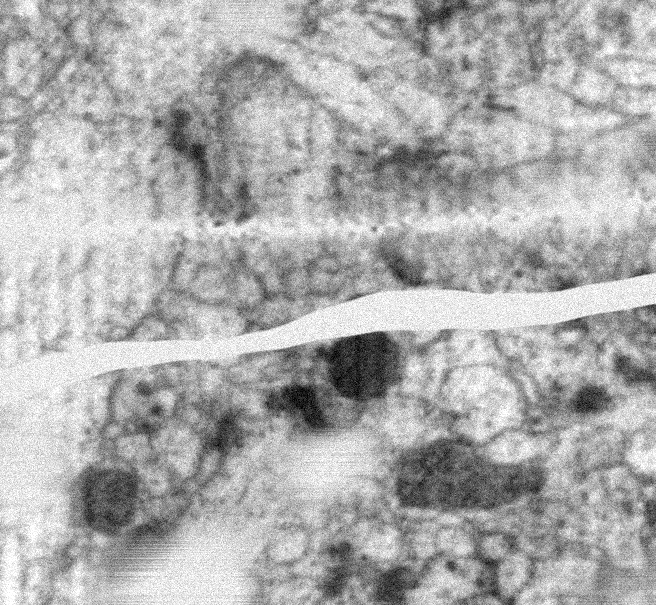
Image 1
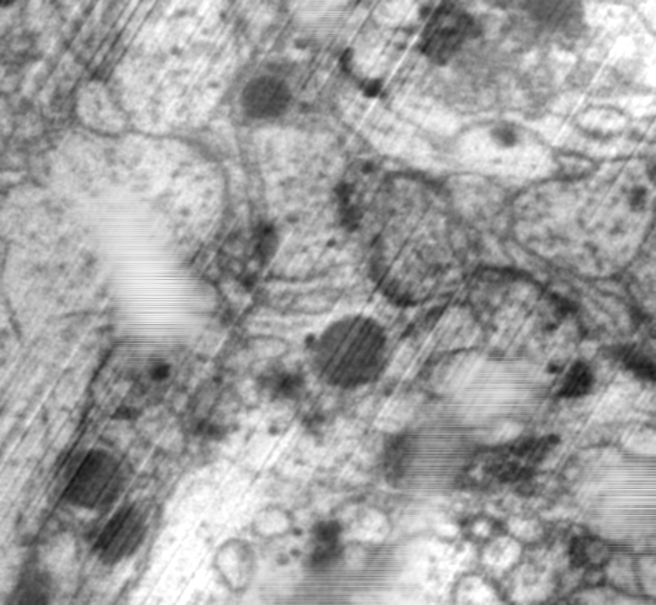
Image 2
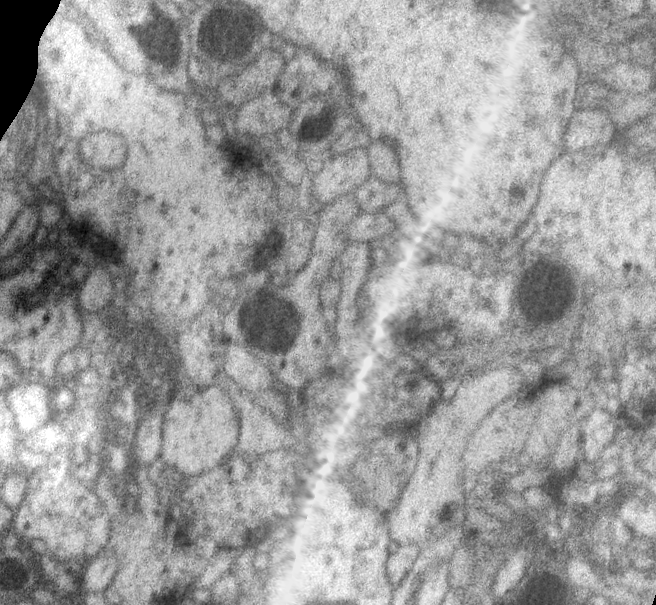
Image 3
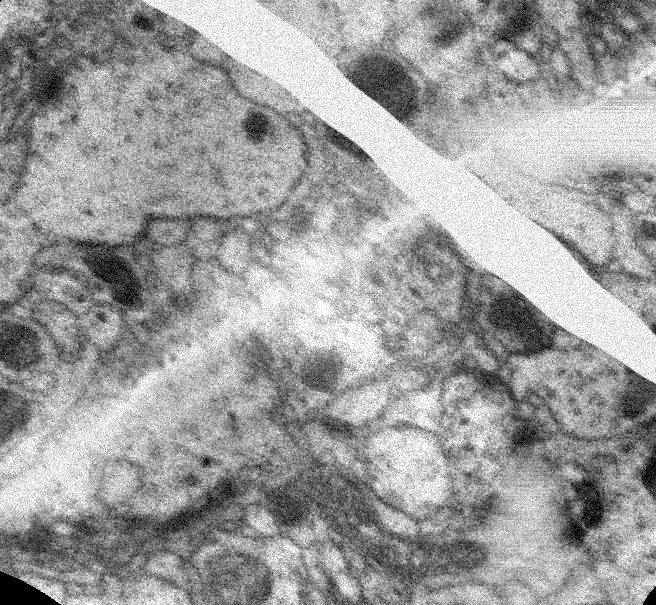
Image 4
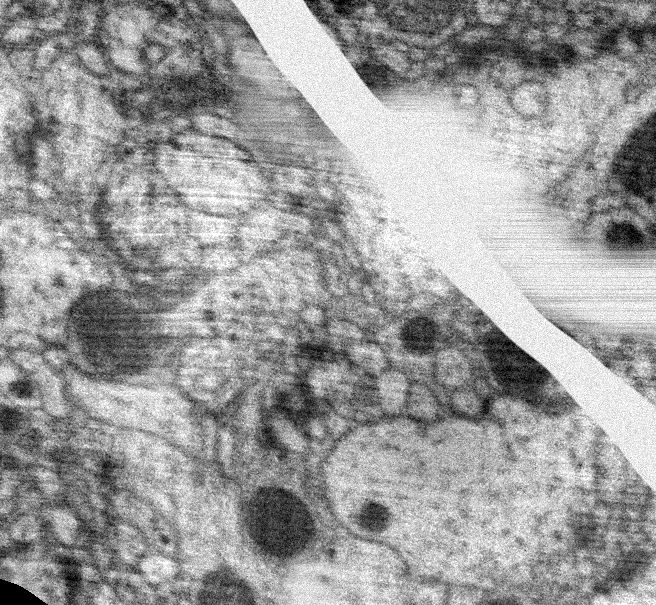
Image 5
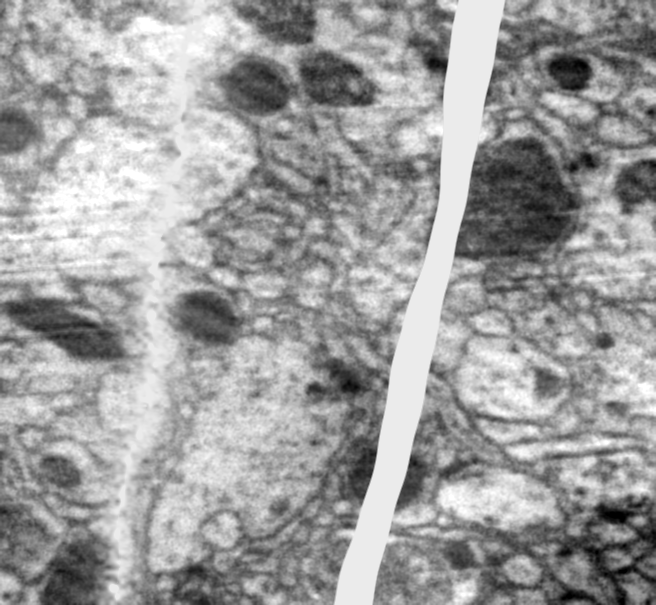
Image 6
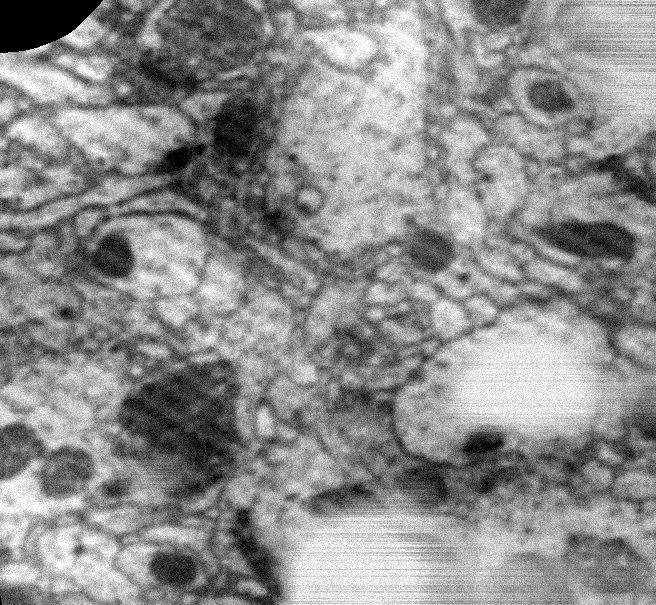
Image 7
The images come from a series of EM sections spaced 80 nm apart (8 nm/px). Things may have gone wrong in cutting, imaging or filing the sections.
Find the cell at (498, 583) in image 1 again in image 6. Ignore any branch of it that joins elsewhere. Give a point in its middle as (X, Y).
(521, 567)

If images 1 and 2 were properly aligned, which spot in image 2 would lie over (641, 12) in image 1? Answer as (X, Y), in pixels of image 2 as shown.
(655, 47)

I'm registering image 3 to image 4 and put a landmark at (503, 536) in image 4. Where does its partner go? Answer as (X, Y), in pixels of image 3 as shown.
(156, 542)

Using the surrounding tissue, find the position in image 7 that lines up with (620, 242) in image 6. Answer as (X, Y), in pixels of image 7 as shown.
(71, 413)

